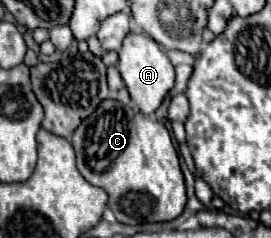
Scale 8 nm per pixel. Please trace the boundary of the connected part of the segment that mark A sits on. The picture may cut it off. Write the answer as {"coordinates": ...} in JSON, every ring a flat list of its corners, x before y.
{"coordinates":[[139,33,139,35,127,35,123,39,123,45,119,49,119,63,117,63,117,69,131,93,131,99,133,103,139,107,141,113,149,115,153,113,163,97,173,89,173,83,175,83,175,71,173,71,173,65,165,53,165,49,155,43,155,39,151,39,149,35,145,33]]}

